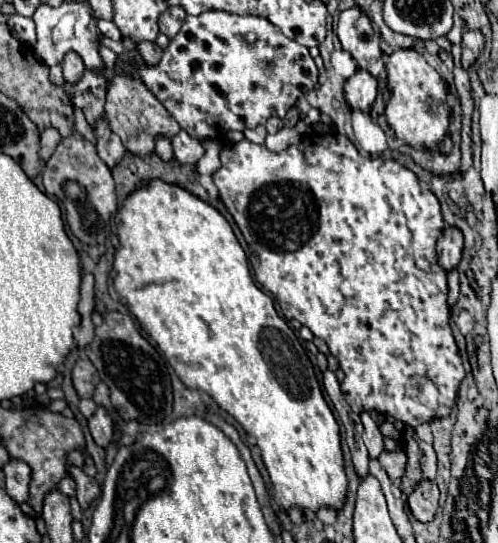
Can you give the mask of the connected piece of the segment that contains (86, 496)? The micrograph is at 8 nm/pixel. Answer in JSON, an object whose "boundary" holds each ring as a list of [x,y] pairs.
{"boundary":[[[67,465],[67,475],[71,475],[71,479],[77,483],[77,501],[81,505],[81,509],[87,509],[91,505],[91,501],[99,495],[99,485],[93,477],[89,477],[83,469],[75,467],[75,465]]]}

